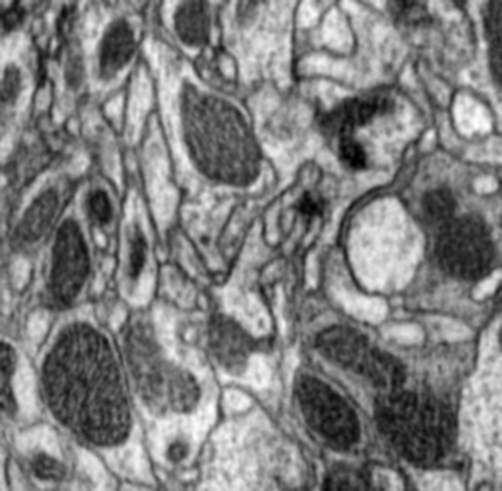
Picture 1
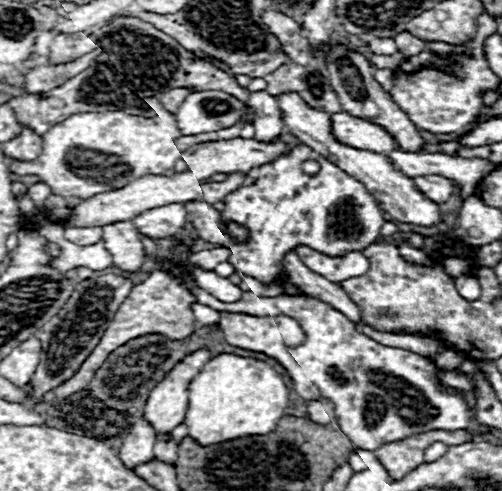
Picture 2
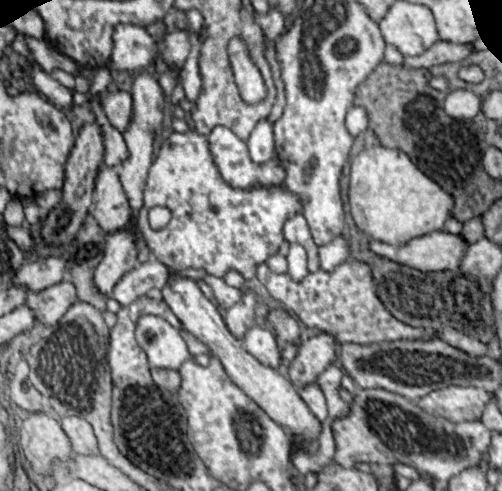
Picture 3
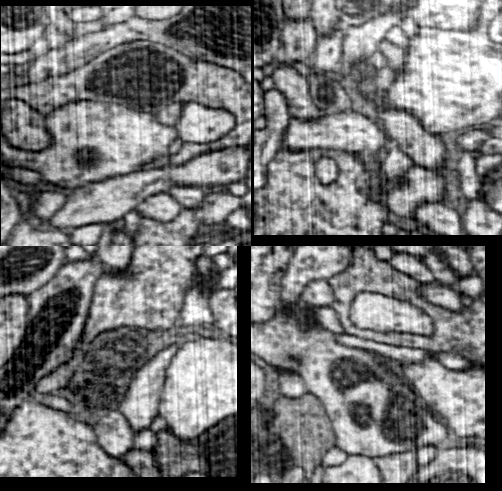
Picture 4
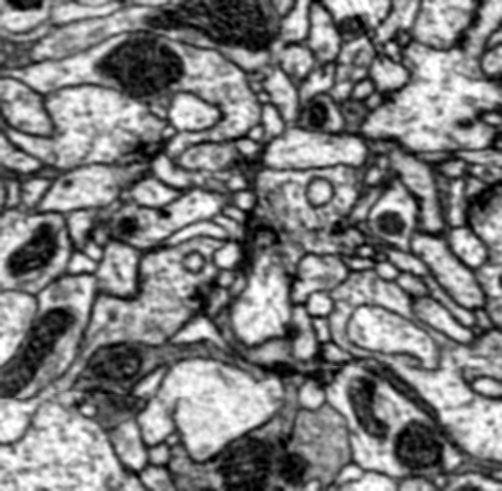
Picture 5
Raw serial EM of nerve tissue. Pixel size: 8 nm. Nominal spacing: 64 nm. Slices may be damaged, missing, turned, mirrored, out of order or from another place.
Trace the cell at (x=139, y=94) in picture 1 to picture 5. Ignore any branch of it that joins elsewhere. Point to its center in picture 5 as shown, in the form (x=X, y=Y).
(x=295, y=150)

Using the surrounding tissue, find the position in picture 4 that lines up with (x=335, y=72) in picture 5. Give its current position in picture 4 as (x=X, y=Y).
(x=340, y=55)

